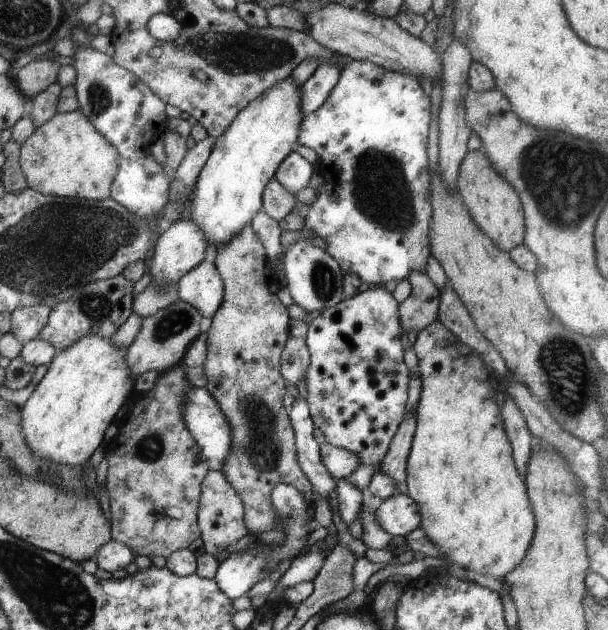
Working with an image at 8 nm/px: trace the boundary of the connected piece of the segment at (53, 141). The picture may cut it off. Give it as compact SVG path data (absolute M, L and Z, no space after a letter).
M78 109L56 112L21 143L19 166L27 187L39 194L100 201L111 196L110 186L117 172L117 150L93 128Z

